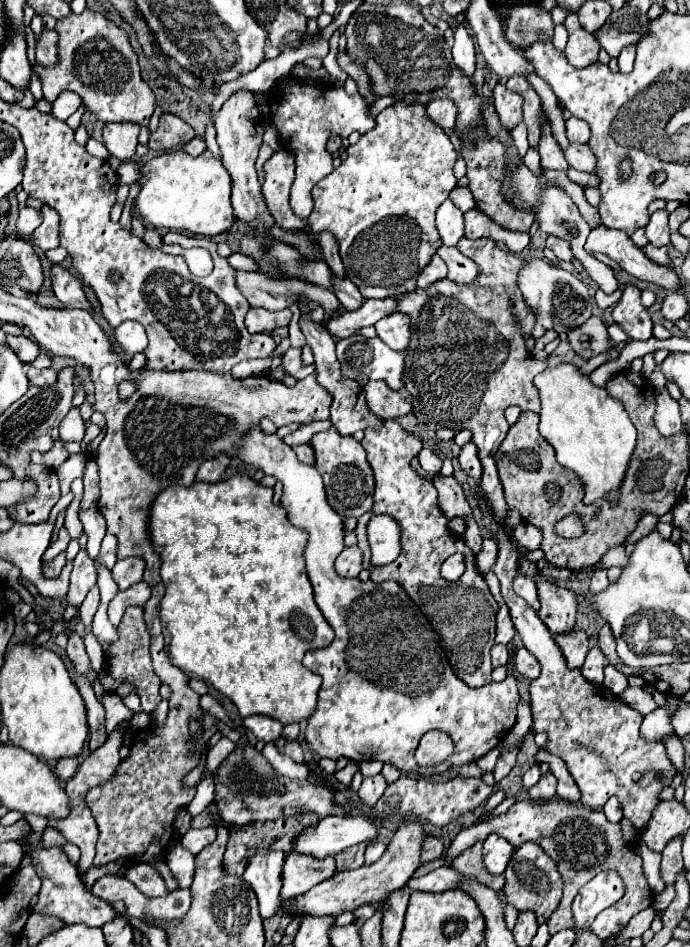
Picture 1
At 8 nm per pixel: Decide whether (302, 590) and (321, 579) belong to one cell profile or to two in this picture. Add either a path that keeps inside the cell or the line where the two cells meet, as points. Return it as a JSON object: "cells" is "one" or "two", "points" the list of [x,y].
{"cells":"two","points":[[307,543],[304,550],[307,575],[314,589],[316,604],[327,622]]}

